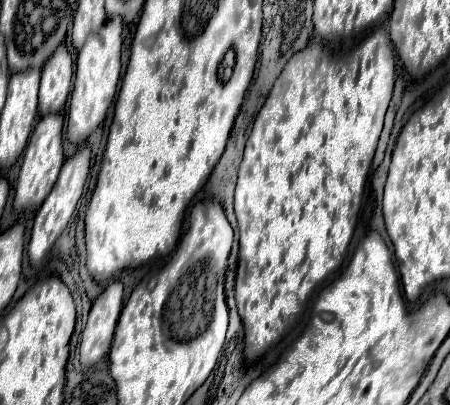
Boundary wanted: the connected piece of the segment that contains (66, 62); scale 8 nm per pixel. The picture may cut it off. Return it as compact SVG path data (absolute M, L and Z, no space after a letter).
M65 44L51 54L41 70L41 88L39 88L39 112L51 114L61 112L67 102L67 94L71 90L73 78L73 60L65 48Z

